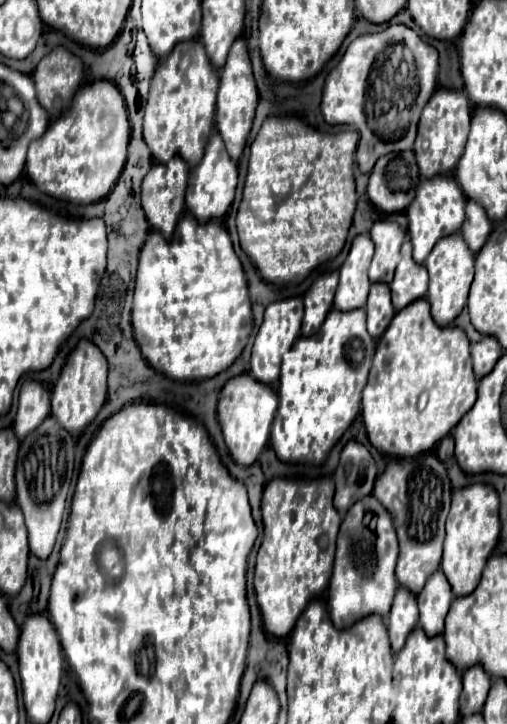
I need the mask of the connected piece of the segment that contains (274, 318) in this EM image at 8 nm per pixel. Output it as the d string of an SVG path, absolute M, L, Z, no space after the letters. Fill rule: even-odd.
M289 297L281 301L273 301L265 309L265 319L263 325L255 337L253 351L251 351L251 369L249 373L259 379L261 383L275 383L279 379L279 365L281 357L289 347L295 343L301 331L301 319L303 319L303 303L301 297Z

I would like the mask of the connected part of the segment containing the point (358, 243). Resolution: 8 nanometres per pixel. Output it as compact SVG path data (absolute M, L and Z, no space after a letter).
M359 233L349 249L345 263L339 269L339 285L335 293L335 307L351 311L365 307L369 295L369 261L373 255L373 241L369 233Z

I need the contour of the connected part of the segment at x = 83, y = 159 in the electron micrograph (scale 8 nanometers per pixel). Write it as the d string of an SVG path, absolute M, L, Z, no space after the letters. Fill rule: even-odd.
M107 79L81 85L81 91L73 97L73 107L57 117L41 139L29 145L27 175L39 191L51 197L73 203L95 203L103 199L119 179L127 159L129 133L125 101L117 87Z

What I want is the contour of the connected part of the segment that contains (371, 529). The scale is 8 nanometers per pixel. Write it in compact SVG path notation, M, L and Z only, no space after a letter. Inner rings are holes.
M367 495L347 511L337 537L335 567L327 589L329 613L337 627L349 627L349 623L371 613L379 613L381 617L389 615L395 589L399 587L395 579L395 563L397 537L391 515L373 495Z

